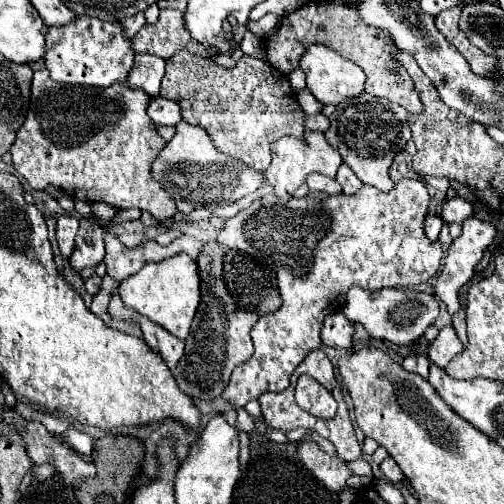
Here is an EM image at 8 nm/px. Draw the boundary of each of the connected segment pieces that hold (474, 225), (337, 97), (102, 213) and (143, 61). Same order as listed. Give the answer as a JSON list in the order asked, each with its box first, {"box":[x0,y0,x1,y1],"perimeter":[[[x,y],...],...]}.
[{"box":[435,220,497,314],"perimeter":[[[465,220],[463,222],[463,232],[457,240],[453,240],[453,244],[449,246],[449,252],[447,252],[447,258],[445,258],[445,264],[443,264],[443,270],[437,278],[437,284],[435,284],[435,296],[447,306],[447,310],[453,314],[457,312],[459,308],[459,288],[463,284],[467,284],[471,278],[473,278],[473,272],[475,272],[475,266],[477,262],[481,260],[485,248],[493,242],[497,234],[497,228],[493,222],[483,222],[483,220]]]},{"box":[301,44,365,104],"perimeter":[[[313,44],[307,48],[301,58],[301,70],[307,76],[307,88],[321,104],[339,104],[347,98],[359,96],[365,86],[365,72],[355,62],[345,60],[341,54],[323,44]]]},{"box":[91,204,119,226],"perimeter":[[[91,204],[91,212],[93,212],[93,218],[99,222],[99,224],[103,224],[103,226],[111,226],[113,224],[113,218],[117,216],[117,212],[119,210],[115,210],[113,206],[109,206],[109,204]]]},{"box":[127,54,165,96],"perimeter":[[[135,54],[135,66],[129,72],[127,84],[141,88],[149,96],[159,96],[159,84],[165,74],[165,60],[153,54]]]}]

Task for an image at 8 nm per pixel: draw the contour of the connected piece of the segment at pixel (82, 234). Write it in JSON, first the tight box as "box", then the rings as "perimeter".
{"box":[69,218,105,270],"perimeter":[[[81,218],[81,226],[75,236],[75,250],[69,258],[75,270],[83,270],[89,266],[95,268],[103,262],[103,256],[105,256],[103,234],[105,234],[103,226],[91,222],[89,218]]]}

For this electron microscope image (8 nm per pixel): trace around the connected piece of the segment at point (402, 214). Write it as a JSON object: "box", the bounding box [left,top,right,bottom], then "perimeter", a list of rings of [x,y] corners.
{"box":[217,178,441,410],"perimeter":[[[403,178],[395,184],[395,188],[391,192],[379,192],[377,188],[373,186],[361,186],[359,192],[355,196],[347,196],[347,194],[339,194],[339,196],[323,196],[323,194],[309,194],[305,198],[291,198],[291,200],[281,200],[279,196],[263,196],[259,200],[255,200],[247,210],[239,212],[237,216],[229,218],[225,228],[221,230],[221,234],[217,236],[217,242],[231,248],[231,246],[253,246],[253,254],[261,256],[265,262],[275,262],[277,266],[277,280],[279,280],[279,290],[281,290],[281,298],[283,298],[283,304],[277,312],[273,314],[267,314],[267,316],[261,316],[259,322],[253,326],[251,330],[251,340],[253,340],[253,346],[255,346],[255,352],[253,356],[241,364],[239,368],[235,368],[235,372],[231,374],[231,380],[227,384],[227,388],[223,390],[223,400],[227,400],[235,410],[243,408],[247,402],[251,400],[257,400],[263,392],[283,392],[287,388],[287,382],[291,378],[291,374],[295,372],[295,368],[301,364],[301,360],[311,352],[311,350],[317,350],[323,346],[321,342],[321,326],[323,326],[323,320],[327,314],[335,314],[335,312],[341,312],[343,304],[347,304],[347,292],[351,286],[361,286],[365,290],[381,290],[381,288],[411,288],[411,286],[417,286],[425,280],[429,280],[431,276],[435,276],[435,272],[439,270],[439,264],[441,264],[441,242],[439,240],[427,240],[425,232],[423,232],[423,222],[427,218],[427,206],[429,206],[429,194],[427,194],[427,188],[421,180],[411,180],[411,178]]]}

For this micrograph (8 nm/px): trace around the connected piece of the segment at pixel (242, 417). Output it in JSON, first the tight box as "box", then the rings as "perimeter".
{"box":[235,410,253,432],"perimeter":[[[239,410],[235,430],[237,430],[237,432],[251,432],[251,430],[253,430],[253,420],[249,418],[249,414],[247,414],[245,410]]]}

